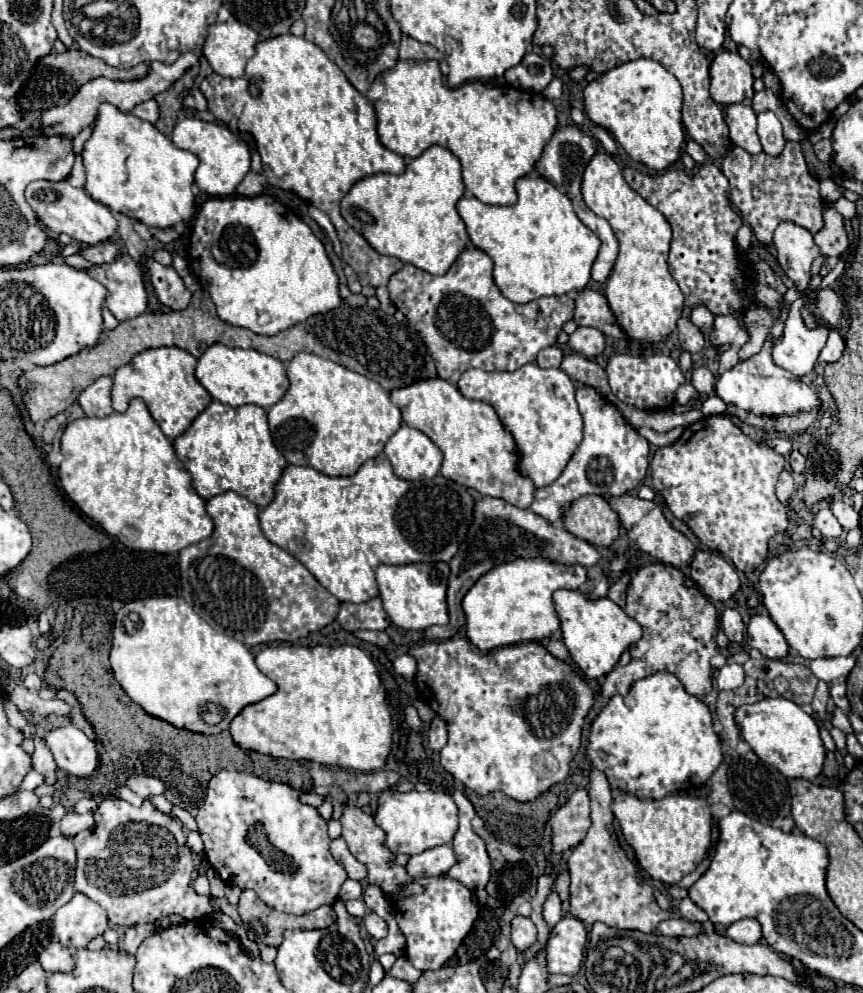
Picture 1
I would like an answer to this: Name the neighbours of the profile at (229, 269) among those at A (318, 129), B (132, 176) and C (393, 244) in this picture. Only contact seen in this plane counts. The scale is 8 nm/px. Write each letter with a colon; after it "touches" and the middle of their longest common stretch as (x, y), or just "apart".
A: touches (248, 196)
B: touches (193, 217)
C: apart

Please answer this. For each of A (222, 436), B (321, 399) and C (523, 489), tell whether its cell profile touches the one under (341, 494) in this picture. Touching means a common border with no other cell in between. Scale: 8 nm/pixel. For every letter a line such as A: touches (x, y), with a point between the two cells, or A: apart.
A: touches (275, 488)
B: touches (332, 475)
C: touches (453, 480)

